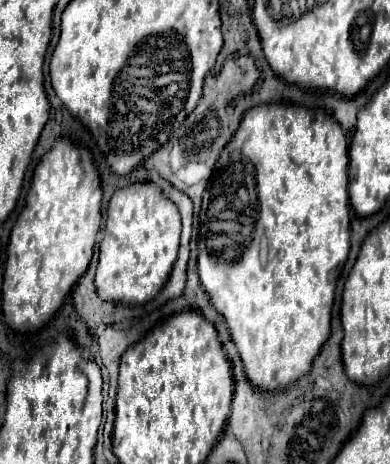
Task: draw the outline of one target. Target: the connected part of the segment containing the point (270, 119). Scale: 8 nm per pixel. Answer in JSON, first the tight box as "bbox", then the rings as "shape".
{"bbox":[198,104,350,390],"shape":[[[260,104],[248,110],[240,122],[240,128],[232,142],[222,150],[222,156],[216,164],[210,184],[204,192],[202,212],[200,212],[200,254],[198,254],[198,274],[200,282],[210,296],[216,312],[224,316],[228,330],[232,334],[232,342],[238,348],[238,354],[244,362],[244,372],[256,390],[284,390],[284,386],[292,386],[298,378],[312,370],[312,358],[324,346],[330,336],[330,318],[334,304],[336,282],[342,272],[342,264],[350,252],[350,204],[348,204],[348,140],[342,126],[324,110],[308,110],[304,106],[288,106],[288,104]]]}

